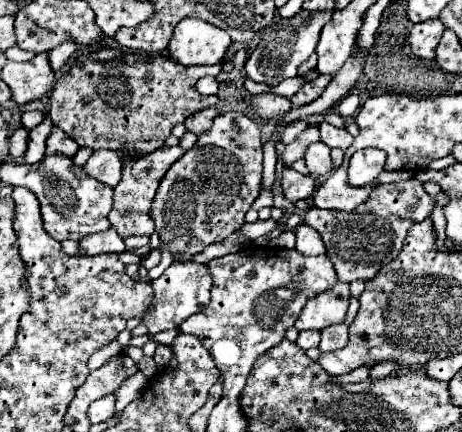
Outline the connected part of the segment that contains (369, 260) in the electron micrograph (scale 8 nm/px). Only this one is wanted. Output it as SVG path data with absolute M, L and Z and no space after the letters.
M410 178L404 182L378 184L374 186L368 200L352 212L336 212L336 210L322 210L310 208L306 212L304 222L320 232L326 244L326 256L332 260L338 280L340 282L368 282L372 280L382 266L392 262L406 238L406 232L412 224L422 222L430 216L434 208L432 198L426 194L420 180Z

